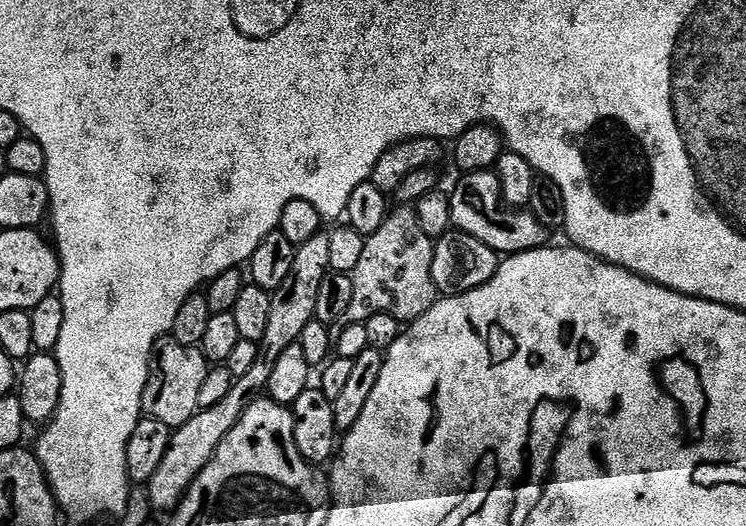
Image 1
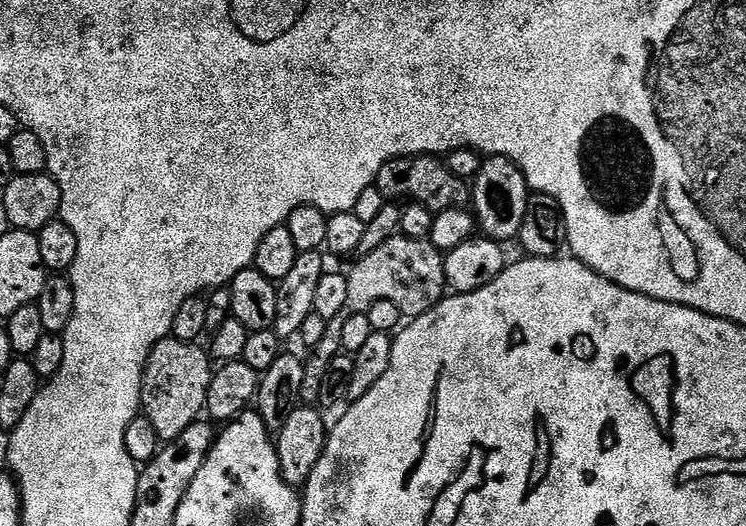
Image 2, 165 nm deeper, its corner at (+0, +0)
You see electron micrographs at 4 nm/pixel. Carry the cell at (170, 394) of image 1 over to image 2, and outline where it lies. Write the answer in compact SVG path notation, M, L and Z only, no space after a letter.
M161 338L158 343L153 344L152 353L144 361L144 377L138 404L142 414L154 425L154 430L158 430L161 442L176 440L178 434L186 430L186 426L197 423L205 415L214 361L200 347L199 343Z

